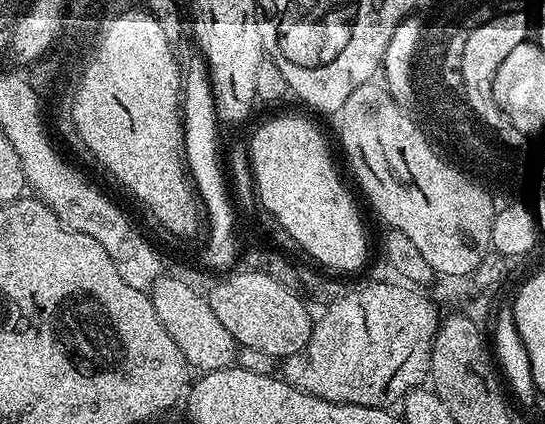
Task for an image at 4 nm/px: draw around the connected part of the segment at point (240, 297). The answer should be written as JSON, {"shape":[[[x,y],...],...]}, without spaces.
{"shape":[[[239,269],[236,275],[212,285],[209,302],[217,321],[229,329],[239,347],[262,349],[283,361],[305,349],[313,324],[313,315],[295,294],[292,288],[273,281],[273,277],[265,277],[265,273]]]}

